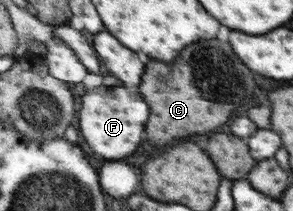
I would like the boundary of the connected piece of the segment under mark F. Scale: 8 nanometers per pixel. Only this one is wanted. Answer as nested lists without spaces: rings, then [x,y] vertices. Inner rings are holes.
[[[97,87],[83,97],[79,127],[81,135],[87,139],[95,153],[103,155],[105,159],[123,159],[135,153],[137,145],[141,143],[149,115],[149,105],[139,93],[131,93],[125,87]]]

